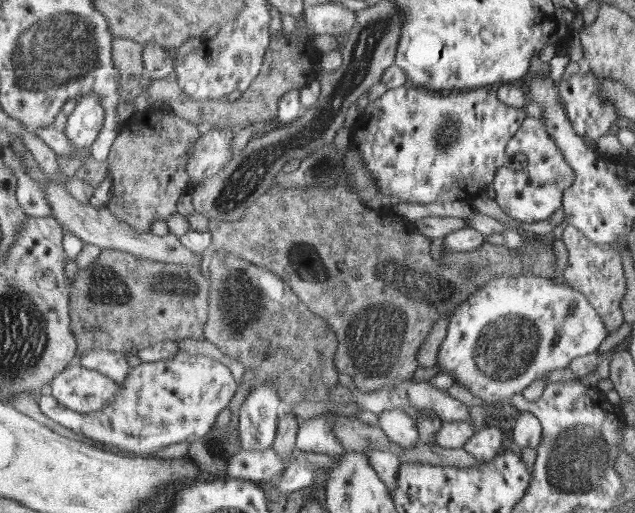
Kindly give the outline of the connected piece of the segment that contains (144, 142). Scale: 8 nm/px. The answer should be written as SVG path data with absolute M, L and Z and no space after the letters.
M150 108L142 111L142 114L136 114L134 116L134 120L132 120L132 124L130 126L126 126L126 130L119 131L118 136L116 136L116 140L111 148L111 152L109 155L109 170L111 171L111 176L113 180L114 192L110 201L105 204L105 206L112 212L112 214L116 214L120 220L124 220L124 222L128 222L132 228L136 228L138 232L149 232L150 226L152 226L152 222L154 220L168 220L174 212L176 212L176 206L178 206L178 200L180 200L180 196L185 193L185 191L190 190L191 187L191 176L188 173L188 164L189 157L191 156L193 146L196 146L196 142L200 140L200 132L198 132L198 128L194 126L192 123L188 121L188 118L184 118L182 116L177 116L176 114L170 114L170 116L164 116L164 112L158 108Z

